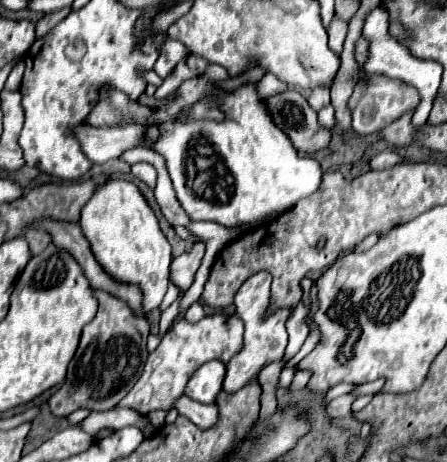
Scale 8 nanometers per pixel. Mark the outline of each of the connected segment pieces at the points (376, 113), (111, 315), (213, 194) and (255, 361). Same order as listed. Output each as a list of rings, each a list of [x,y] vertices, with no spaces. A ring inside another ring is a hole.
[[[367,75],[371,85],[365,97],[353,111],[353,131],[361,135],[373,135],[401,113],[415,109],[419,103],[417,89],[411,89],[403,81],[395,81],[383,75]]]
[[[93,289],[93,295],[99,301],[99,311],[95,319],[83,327],[79,349],[67,369],[67,379],[49,399],[49,409],[57,417],[67,417],[71,411],[81,407],[91,411],[113,409],[137,383],[147,361],[143,337],[147,343],[149,323],[143,317],[135,317],[125,301],[99,289]]]
[[[195,77],[185,81],[179,89],[179,99],[159,105],[153,117],[153,123],[159,123],[161,137],[157,143],[151,145],[153,151],[161,153],[167,159],[167,169],[177,191],[177,199],[183,209],[189,213],[193,221],[215,221],[229,229],[255,225],[257,221],[265,219],[273,213],[283,213],[291,209],[299,199],[311,197],[323,179],[323,171],[317,159],[311,155],[303,155],[295,149],[293,141],[273,125],[269,113],[265,113],[265,105],[261,105],[261,97],[255,93],[253,85],[245,85],[235,89],[233,93],[219,93],[215,91],[207,79]],[[205,95],[215,95],[215,101],[225,109],[225,121],[185,121],[179,117],[181,109],[191,107],[197,99]]]
[[[257,271],[251,275],[237,291],[235,295],[235,315],[245,323],[245,335],[243,335],[243,347],[241,351],[227,363],[227,375],[223,381],[223,391],[235,393],[237,389],[245,387],[259,371],[273,363],[281,361],[285,347],[287,347],[287,319],[291,313],[291,308],[275,309],[269,313],[269,303],[271,303],[271,273]]]

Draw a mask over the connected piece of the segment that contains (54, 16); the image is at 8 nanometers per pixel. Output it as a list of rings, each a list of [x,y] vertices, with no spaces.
[[[65,7],[60,11],[53,12],[50,14],[45,14],[36,23],[36,37],[44,37],[48,32],[51,31],[62,19],[67,17],[67,15],[72,11],[70,7]]]

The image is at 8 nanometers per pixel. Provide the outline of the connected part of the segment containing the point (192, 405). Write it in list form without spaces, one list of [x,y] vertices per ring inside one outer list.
[[[181,397],[181,401],[177,401],[175,409],[185,415],[187,419],[191,419],[197,427],[201,429],[209,429],[209,425],[213,427],[213,423],[217,423],[217,417],[219,417],[219,409],[217,405],[201,405],[189,397]]]

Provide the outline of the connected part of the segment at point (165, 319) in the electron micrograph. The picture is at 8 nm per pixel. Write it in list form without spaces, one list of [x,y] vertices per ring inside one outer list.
[[[179,293],[179,297],[161,313],[161,335],[171,327],[171,323],[173,323],[173,319],[177,317],[177,313],[179,313],[179,305],[181,305],[181,301],[183,301],[183,293]]]

